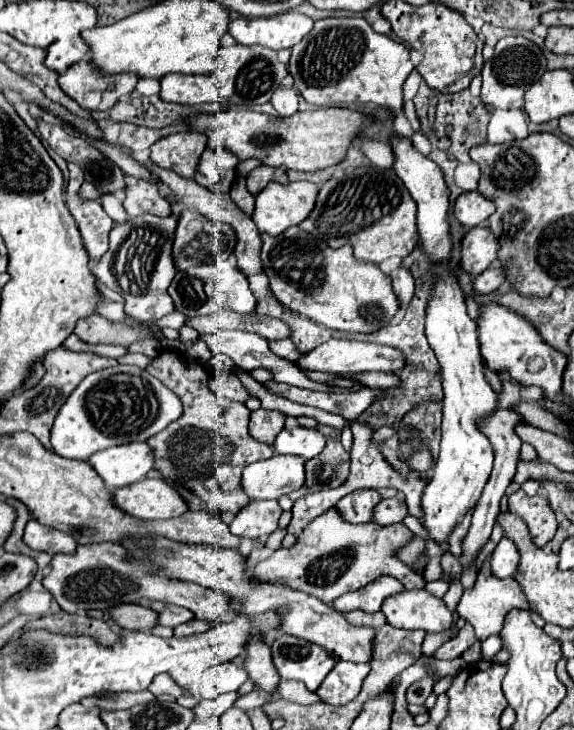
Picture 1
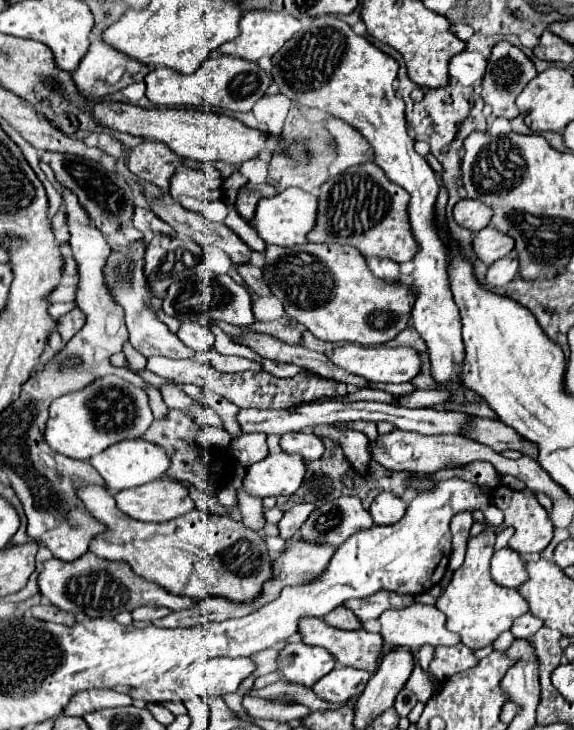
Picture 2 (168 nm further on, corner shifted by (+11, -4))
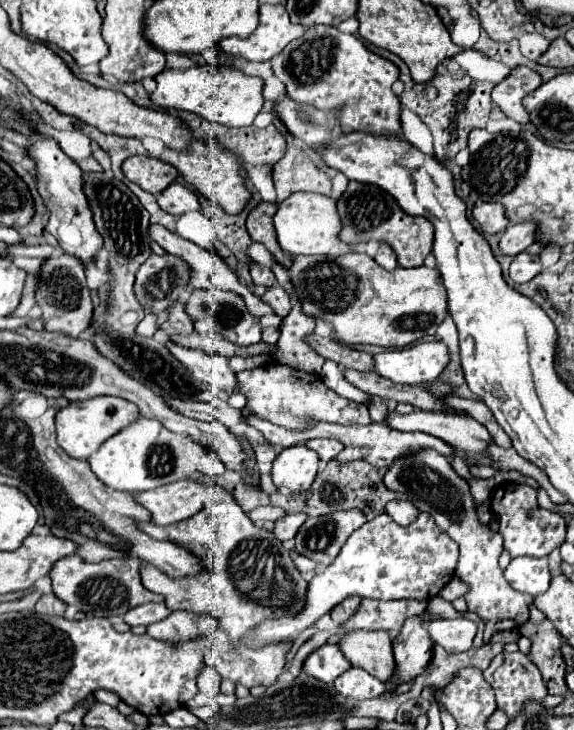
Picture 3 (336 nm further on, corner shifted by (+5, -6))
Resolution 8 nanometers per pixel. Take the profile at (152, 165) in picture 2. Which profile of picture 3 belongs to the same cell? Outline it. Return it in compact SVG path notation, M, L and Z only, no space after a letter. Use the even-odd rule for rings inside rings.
M130 157L122 163L122 173L128 181L140 185L152 195L160 195L178 177L174 167L154 157Z

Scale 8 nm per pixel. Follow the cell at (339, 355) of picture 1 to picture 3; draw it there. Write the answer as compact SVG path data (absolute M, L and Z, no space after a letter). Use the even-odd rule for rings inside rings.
M422 341L412 347L378 353L374 361L378 375L394 383L418 385L438 379L450 363L450 353L442 341Z

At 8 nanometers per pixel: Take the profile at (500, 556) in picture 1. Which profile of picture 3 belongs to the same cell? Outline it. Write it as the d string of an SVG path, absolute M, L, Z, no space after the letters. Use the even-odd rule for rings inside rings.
M534 557L512 559L504 575L510 587L514 587L520 593L528 593L532 597L544 593L552 581L546 559L534 559Z

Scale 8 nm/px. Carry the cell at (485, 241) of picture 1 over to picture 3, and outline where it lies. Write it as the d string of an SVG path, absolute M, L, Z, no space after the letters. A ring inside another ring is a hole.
M526 221L526 223L514 223L508 225L502 239L500 239L500 251L504 255L518 255L526 251L532 243L536 241L536 223Z

